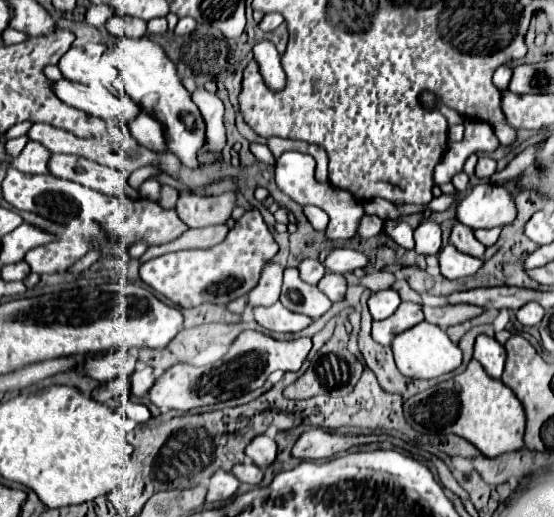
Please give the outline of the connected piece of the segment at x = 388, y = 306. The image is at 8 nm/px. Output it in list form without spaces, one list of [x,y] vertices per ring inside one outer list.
[[[392,288],[378,290],[368,300],[368,310],[374,320],[384,320],[384,318],[392,316],[398,306],[400,306],[400,296]]]

